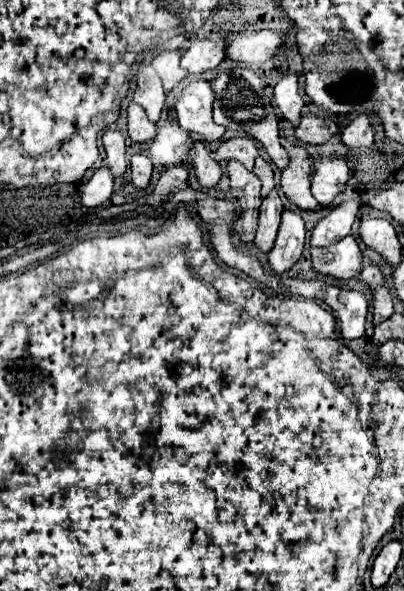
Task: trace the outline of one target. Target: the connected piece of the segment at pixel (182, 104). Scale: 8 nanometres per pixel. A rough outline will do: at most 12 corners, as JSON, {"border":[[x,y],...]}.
{"border":[[192,81],[176,101],[180,127],[218,141],[208,81]]}

